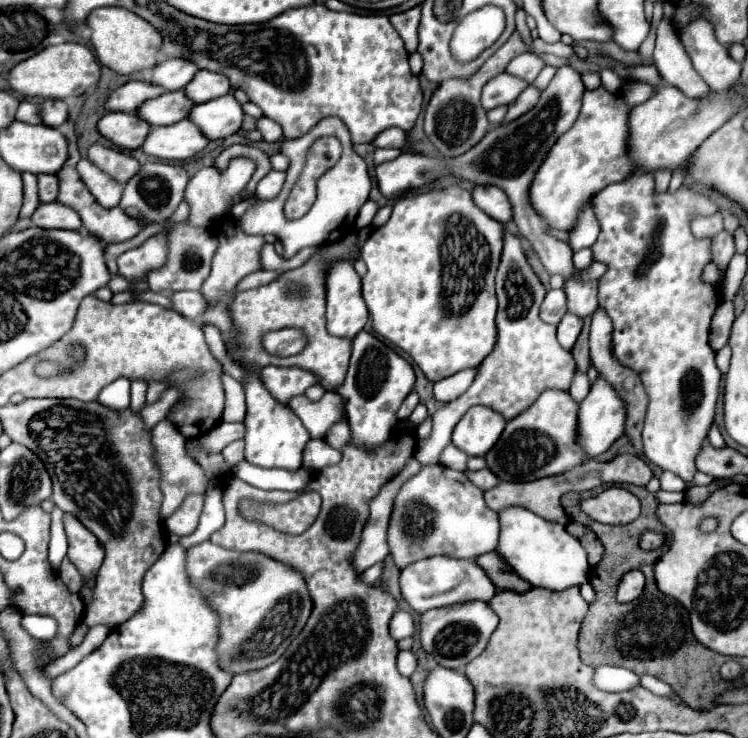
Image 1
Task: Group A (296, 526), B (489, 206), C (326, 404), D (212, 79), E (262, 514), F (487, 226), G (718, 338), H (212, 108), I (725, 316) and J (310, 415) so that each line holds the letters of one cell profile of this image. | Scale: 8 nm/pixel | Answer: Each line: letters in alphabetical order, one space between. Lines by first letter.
A E
B
C J
D
F
G I
H

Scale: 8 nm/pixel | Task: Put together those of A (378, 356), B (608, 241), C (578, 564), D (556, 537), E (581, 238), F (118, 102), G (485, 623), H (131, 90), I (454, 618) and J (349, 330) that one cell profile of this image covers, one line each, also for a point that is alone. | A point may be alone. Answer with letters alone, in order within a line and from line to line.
A
B
C D
E
F H
G I
J

